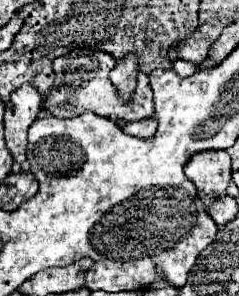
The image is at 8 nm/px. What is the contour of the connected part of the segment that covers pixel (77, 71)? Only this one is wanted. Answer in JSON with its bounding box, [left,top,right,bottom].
[44,52,154,120]

